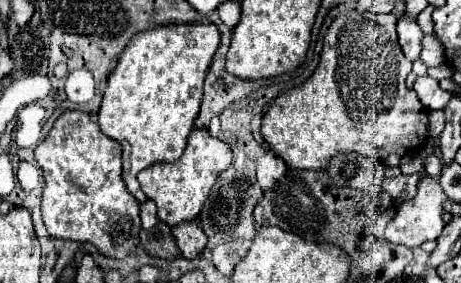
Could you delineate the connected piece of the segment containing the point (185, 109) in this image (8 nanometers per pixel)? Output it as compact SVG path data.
M186 23L186 25L156 27L146 33L134 35L134 41L130 41L130 45L126 45L126 49L122 51L122 57L118 59L116 69L112 71L112 75L108 79L108 87L104 89L104 99L102 99L102 105L98 111L98 125L104 135L116 139L124 149L122 177L124 177L128 191L140 203L140 217L142 217L144 229L152 229L158 219L156 203L144 195L144 191L140 189L140 183L136 183L136 175L138 175L138 171L146 169L152 163L160 163L160 161L170 163L170 161L176 161L184 153L188 133L194 127L194 119L200 111L204 77L210 69L210 63L212 63L212 57L214 57L218 45L220 45L220 31L212 23L210 25Z

